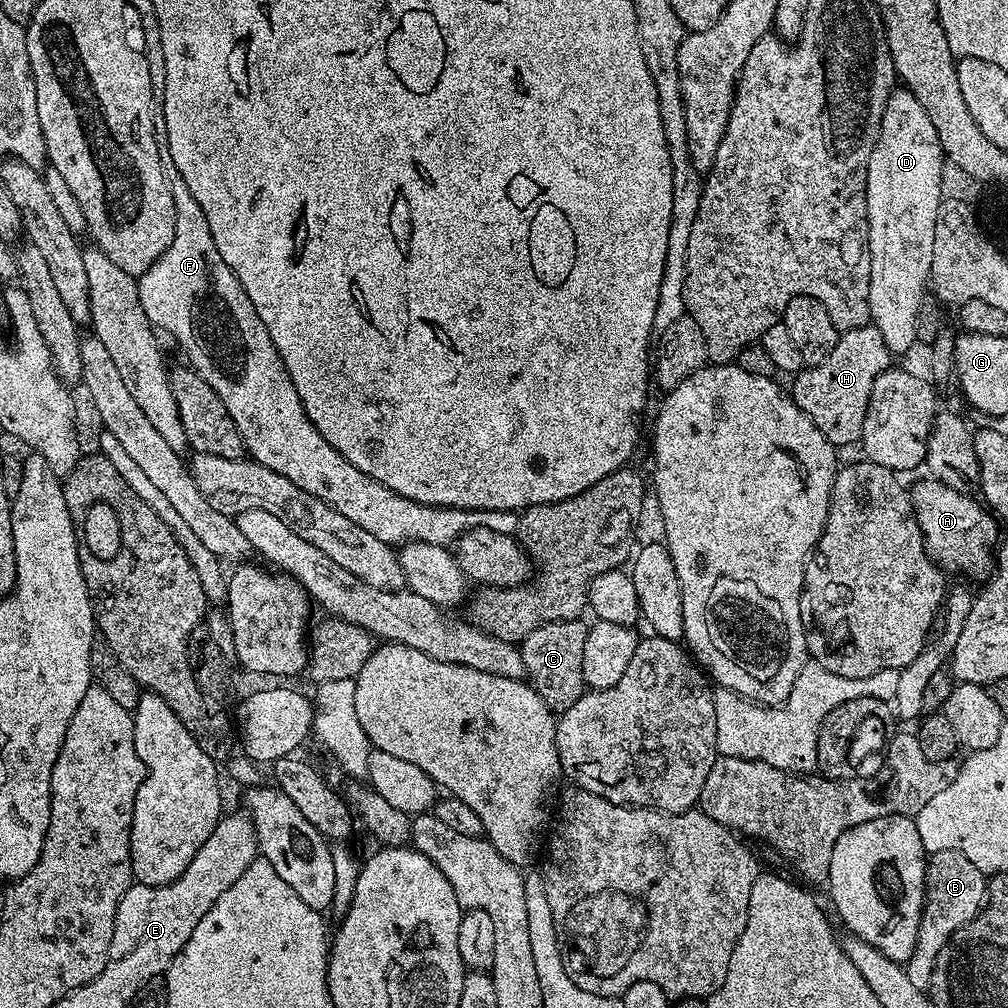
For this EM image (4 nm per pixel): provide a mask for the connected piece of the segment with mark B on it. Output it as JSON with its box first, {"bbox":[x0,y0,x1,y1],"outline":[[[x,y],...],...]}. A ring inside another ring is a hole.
{"bbox":[906,850,986,989],"outline":[[[954,850],[933,852],[927,857],[924,870],[924,909],[920,915],[918,938],[914,942],[914,954],[906,962],[910,983],[927,989],[932,983],[934,966],[942,946],[980,913],[986,899],[986,876],[966,858],[966,854]]]}

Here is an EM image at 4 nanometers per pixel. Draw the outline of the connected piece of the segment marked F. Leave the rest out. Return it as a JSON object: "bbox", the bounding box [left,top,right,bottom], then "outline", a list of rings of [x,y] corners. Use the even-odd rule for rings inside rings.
{"bbox":[138,175,518,546],"outline":[[[173,175],[171,182],[176,211],[174,238],[166,251],[156,259],[154,266],[150,266],[150,270],[146,270],[138,278],[140,301],[144,306],[144,313],[147,314],[153,326],[157,329],[165,328],[186,351],[192,352],[196,348],[197,362],[195,363],[203,369],[204,381],[216,391],[218,398],[222,398],[230,418],[234,418],[234,426],[238,426],[238,434],[242,434],[247,455],[262,466],[272,468],[278,474],[290,478],[290,482],[294,482],[302,490],[322,498],[342,514],[346,514],[350,522],[358,522],[362,530],[370,530],[374,538],[393,546],[400,546],[414,540],[448,546],[472,528],[495,526],[501,530],[515,529],[518,516],[512,510],[493,512],[467,508],[437,508],[431,504],[420,504],[416,500],[406,498],[355,468],[341,452],[334,446],[330,446],[330,442],[326,442],[326,438],[322,438],[314,422],[310,422],[302,406],[302,398],[298,398],[298,390],[294,390],[294,382],[290,382],[290,374],[262,318],[258,318],[254,302],[250,302],[234,270],[230,270],[230,266],[222,260],[222,254],[218,254],[218,246],[214,246],[214,238],[210,234],[210,222],[206,222],[206,214],[202,214],[202,206],[194,202],[181,176]]]}

